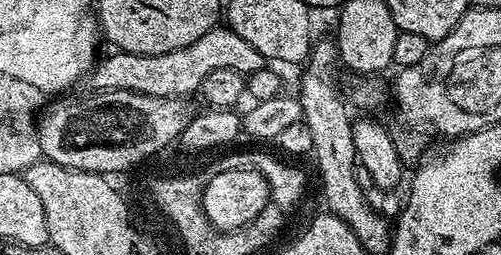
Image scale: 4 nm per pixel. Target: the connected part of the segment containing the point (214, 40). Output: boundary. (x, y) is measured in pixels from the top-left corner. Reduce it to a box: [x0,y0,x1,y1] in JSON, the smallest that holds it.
[90,24,266,98]

